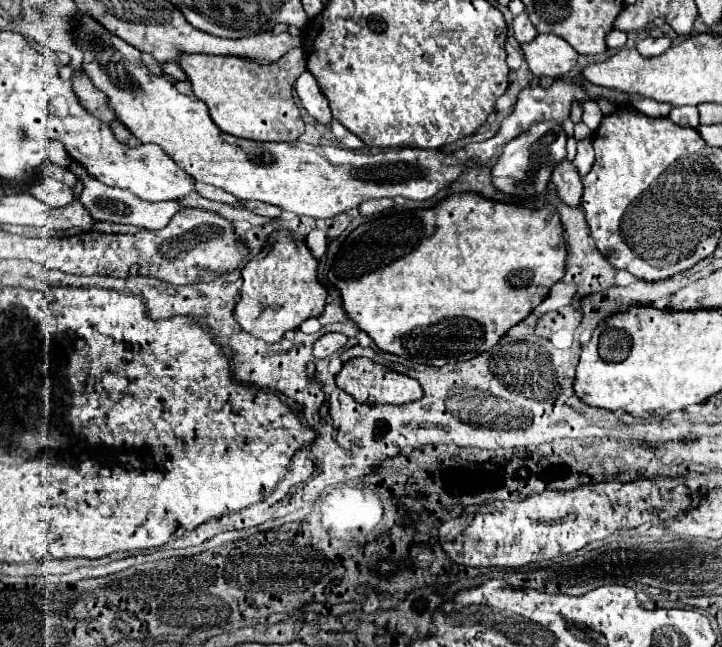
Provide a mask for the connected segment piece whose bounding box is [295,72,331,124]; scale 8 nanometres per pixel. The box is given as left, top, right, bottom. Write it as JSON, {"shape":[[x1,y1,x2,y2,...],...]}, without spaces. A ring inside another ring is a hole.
{"shape":[[303,72,297,82,295,82,295,92,301,98,301,106,321,124,329,124,331,122,331,110,329,110,329,102,327,98,321,94,317,80,313,80,313,76,309,72]]}

